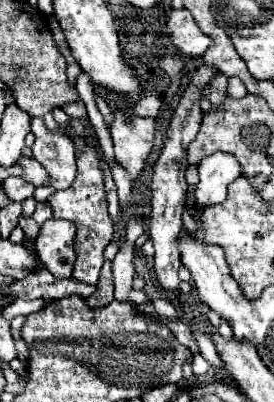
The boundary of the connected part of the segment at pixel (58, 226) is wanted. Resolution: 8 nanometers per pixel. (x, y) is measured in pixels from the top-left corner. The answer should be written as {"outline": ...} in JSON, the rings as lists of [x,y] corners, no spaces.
{"outline":[[[47,219],[35,239],[41,263],[55,277],[72,277],[75,251],[73,251],[75,225],[63,219]]]}

